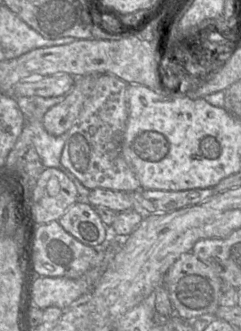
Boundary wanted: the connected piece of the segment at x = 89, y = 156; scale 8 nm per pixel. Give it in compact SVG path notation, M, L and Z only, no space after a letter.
M113 74L99 75L79 116L67 131L60 162L89 190L106 188L133 192L143 189L122 152L123 135L128 119L128 85L126 81Z

